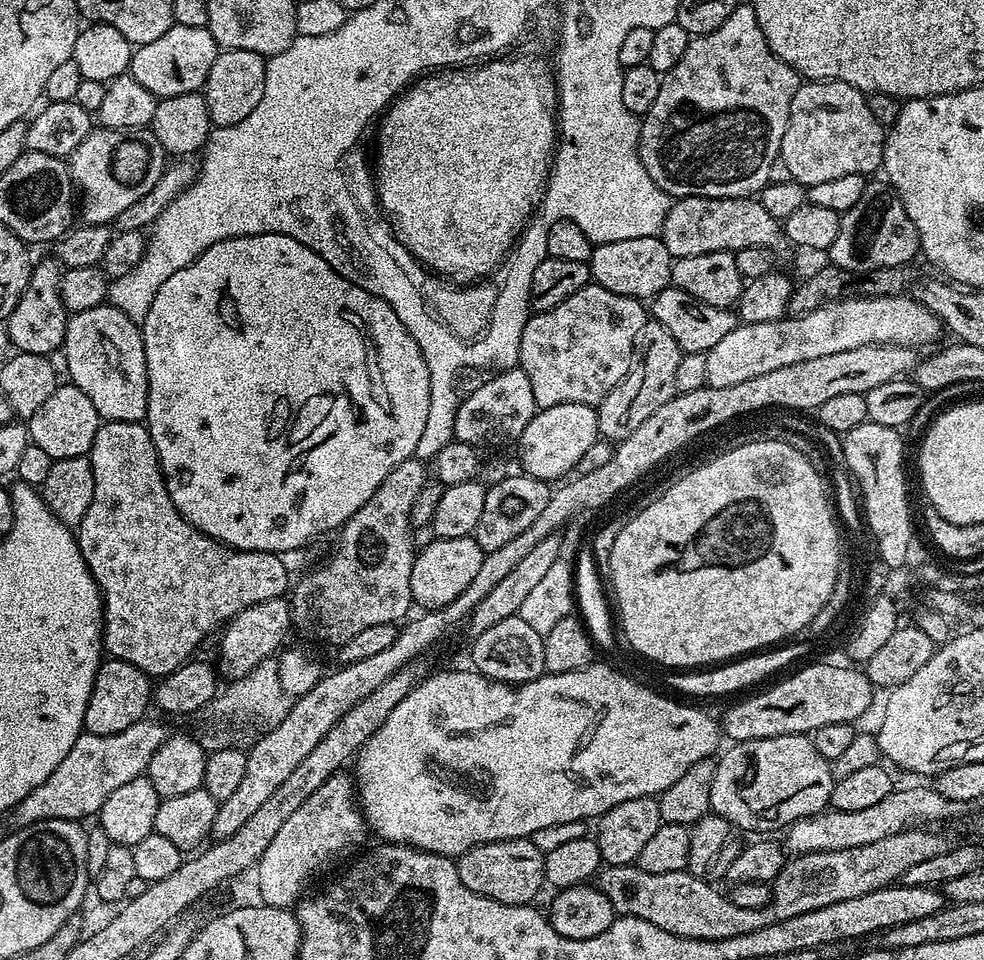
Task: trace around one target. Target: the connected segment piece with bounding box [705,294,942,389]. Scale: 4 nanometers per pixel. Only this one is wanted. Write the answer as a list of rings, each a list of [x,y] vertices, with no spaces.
[[[852,294],[813,312],[796,314],[791,318],[757,324],[739,323],[734,330],[705,353],[707,385],[711,388],[724,389],[739,382],[750,382],[750,378],[758,374],[770,374],[770,370],[778,370],[782,366],[794,366],[794,362],[806,362],[822,354],[842,354],[842,350],[858,350],[858,346],[871,344],[921,346],[920,344],[934,343],[939,338],[940,332],[942,333],[942,321],[930,310],[926,310],[926,306],[922,306],[919,299],[909,296],[908,294],[898,296]]]

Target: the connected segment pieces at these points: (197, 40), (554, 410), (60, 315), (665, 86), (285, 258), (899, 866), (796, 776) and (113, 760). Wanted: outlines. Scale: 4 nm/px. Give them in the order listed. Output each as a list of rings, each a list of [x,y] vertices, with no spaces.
[[[173,23],[162,38],[154,38],[154,42],[146,42],[133,51],[130,75],[158,98],[200,92],[210,74],[210,66],[214,66],[214,58],[221,51],[208,28]]]
[[[559,404],[539,409],[518,441],[523,475],[549,482],[567,477],[575,469],[578,458],[582,458],[600,436],[596,413],[597,409],[591,404]]]
[[[59,260],[35,261],[30,282],[14,310],[8,315],[6,327],[8,336],[12,339],[13,349],[26,354],[42,354],[49,357],[51,352],[64,347],[66,330],[68,329],[69,311],[64,304],[62,285],[65,269]]]
[[[740,2],[722,26],[712,33],[691,37],[678,66],[663,73],[658,99],[640,120],[640,157],[646,174],[672,198],[751,197],[770,181],[770,166],[780,158],[782,134],[786,134],[790,118],[790,102],[801,83],[801,76],[770,50],[751,3]]]
[[[250,234],[214,242],[214,246],[210,246],[197,260],[190,262],[190,266],[182,266],[182,270],[175,272],[171,278],[166,278],[166,282],[159,288],[154,302],[150,302],[146,318],[142,321],[142,331],[146,350],[146,366],[148,367],[146,427],[160,459],[160,471],[164,474],[166,490],[176,509],[183,514],[184,519],[189,520],[200,532],[205,532],[207,536],[213,536],[221,544],[227,544],[230,548],[238,548],[247,552],[285,554],[284,552],[292,552],[295,548],[310,543],[315,536],[320,536],[323,532],[333,531],[332,533],[335,533],[343,528],[346,521],[359,508],[366,506],[366,502],[370,502],[370,494],[374,494],[374,490],[378,490],[378,486],[382,486],[382,482],[386,482],[386,474],[390,474],[390,470],[394,470],[394,466],[398,466],[398,462],[406,462],[415,457],[418,438],[422,438],[422,429],[426,427],[426,418],[430,414],[430,370],[418,342],[414,340],[410,330],[402,322],[402,318],[398,318],[398,314],[386,301],[370,294],[362,286],[342,278],[342,274],[338,274],[338,270],[334,270],[326,262],[326,258],[314,254],[314,250],[310,250],[310,246],[302,246],[302,242],[298,242],[286,234]]]
[[[917,826],[892,834],[890,838],[882,838],[879,842],[870,842],[870,846],[850,846],[848,850],[822,850],[793,855],[785,859],[783,870],[771,881],[770,902],[758,910],[734,906],[734,902],[725,893],[723,896],[716,889],[719,887],[715,883],[693,876],[687,870],[674,874],[650,874],[650,870],[642,870],[636,864],[609,864],[599,873],[598,887],[604,891],[606,898],[610,898],[610,906],[614,906],[617,916],[637,916],[642,918],[642,922],[654,922],[654,926],[666,930],[666,934],[699,940],[738,938],[738,934],[754,934],[754,930],[762,930],[762,926],[774,926],[774,922],[786,922],[786,918],[798,918],[798,914],[807,914],[809,910],[819,910],[834,902],[846,902],[846,898],[859,898],[862,894],[890,888],[903,881],[906,870],[938,854],[946,854],[954,847],[953,841],[948,841],[946,833],[928,831],[932,830]]]
[[[782,734],[774,738],[741,740],[728,747],[732,748],[725,747],[715,761],[714,786],[710,786],[711,811],[726,818],[741,833],[772,834],[775,828],[787,829],[794,821],[814,816],[831,805],[834,783],[832,765],[822,758],[822,754],[818,754],[811,735]]]
[[[152,719],[139,720],[134,722],[134,726],[126,726],[126,730],[114,734],[81,732],[74,746],[70,746],[70,754],[58,762],[54,774],[50,774],[42,786],[30,790],[30,794],[16,804],[10,814],[11,827],[25,828],[34,822],[54,818],[83,821],[84,816],[95,817],[106,798],[110,798],[118,786],[126,786],[126,782],[147,773],[150,758],[154,758],[158,746],[162,746],[169,736],[169,729],[164,729]]]

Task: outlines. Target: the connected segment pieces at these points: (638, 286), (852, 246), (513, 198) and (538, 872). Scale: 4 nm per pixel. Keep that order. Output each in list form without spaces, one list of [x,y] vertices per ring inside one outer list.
[[[653,234],[650,238],[622,238],[622,242],[606,242],[593,247],[591,279],[606,290],[614,290],[614,294],[651,298],[671,285],[673,259],[659,235]]]
[[[869,183],[868,189],[858,198],[849,212],[840,218],[838,238],[830,250],[831,263],[853,274],[867,274],[883,268],[904,268],[915,256],[919,257],[920,239],[906,206],[887,183]]]
[[[492,59],[479,66],[464,66],[459,70],[440,70],[435,74],[424,74],[407,85],[404,91],[388,105],[380,124],[380,141],[376,144],[374,160],[374,183],[379,207],[384,208],[392,223],[396,240],[416,260],[421,260],[435,275],[452,282],[480,282],[492,271],[499,269],[508,259],[508,253],[520,239],[521,232],[531,221],[542,193],[548,183],[550,169],[554,163],[554,149],[558,144],[558,98],[552,92],[552,80],[548,80],[548,68],[540,60],[516,60],[516,64],[496,64]]]
[[[532,838],[522,840],[499,840],[498,842],[486,842],[466,850],[456,860],[458,878],[462,878],[462,886],[474,894],[482,894],[494,902],[503,904],[526,904],[531,905],[532,900],[540,892],[540,887],[545,887],[544,878],[544,852],[536,845],[537,841]]]

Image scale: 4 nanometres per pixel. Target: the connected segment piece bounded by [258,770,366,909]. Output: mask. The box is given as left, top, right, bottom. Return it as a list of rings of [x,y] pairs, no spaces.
[[[341,770],[322,782],[322,786],[318,786],[318,790],[314,790],[314,794],[310,794],[310,798],[306,798],[306,802],[302,802],[302,806],[298,806],[298,810],[294,810],[294,814],[290,814],[286,822],[282,822],[278,834],[274,834],[270,846],[266,846],[258,865],[263,903],[272,908],[291,909],[305,895],[304,887],[315,872],[322,871],[331,860],[338,859],[347,848],[354,847],[363,838],[364,828],[366,832],[366,816],[358,803],[357,785],[353,777],[351,780],[346,773],[347,771]]]

